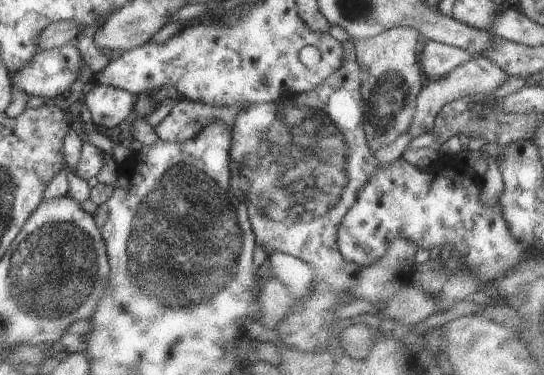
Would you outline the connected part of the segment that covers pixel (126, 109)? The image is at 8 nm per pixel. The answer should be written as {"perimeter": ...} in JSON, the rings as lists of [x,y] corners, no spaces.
{"perimeter":[[[96,84],[84,100],[92,117],[90,126],[106,129],[117,127],[130,115],[135,99],[136,97],[128,91]]]}

